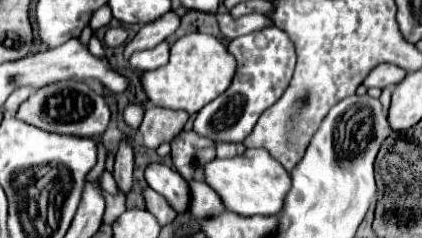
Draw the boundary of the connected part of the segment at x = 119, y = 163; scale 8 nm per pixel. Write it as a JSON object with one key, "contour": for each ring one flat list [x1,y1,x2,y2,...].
{"contour":[[122,142,118,152,116,152,116,160,114,160,114,170,112,170,112,176,116,180,116,186,120,190,120,194,128,194,130,192,130,186,132,186,132,166,134,166,134,160,132,160,132,148,128,142]]}

